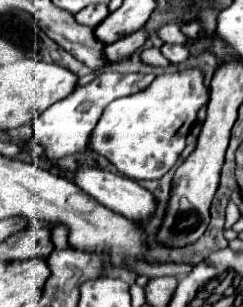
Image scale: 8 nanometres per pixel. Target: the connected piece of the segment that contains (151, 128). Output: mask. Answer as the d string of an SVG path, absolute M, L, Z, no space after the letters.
M187 67L175 73L157 75L141 93L115 99L93 129L91 151L107 157L117 171L129 179L163 177L177 163L199 109L209 101L203 79L205 73L199 67Z

